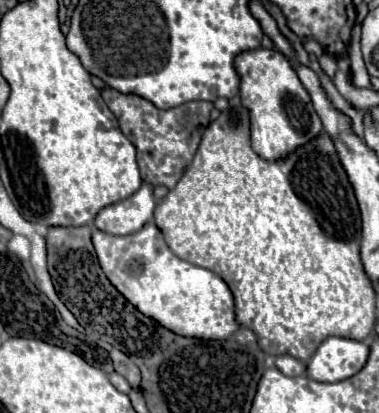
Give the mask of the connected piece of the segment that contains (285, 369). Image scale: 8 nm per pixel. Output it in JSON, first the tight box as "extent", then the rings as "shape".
{"extent":[275,355,305,377],"shape":[[[281,355],[275,359],[275,367],[287,375],[287,377],[297,377],[297,375],[303,375],[305,373],[305,363],[301,363],[299,359],[291,357],[291,355]]]}

